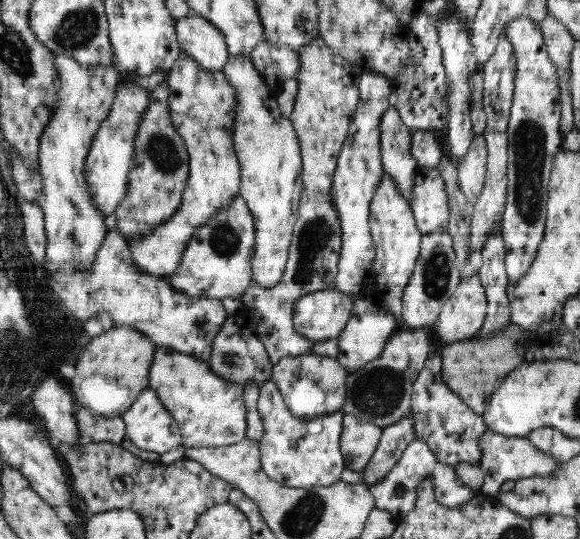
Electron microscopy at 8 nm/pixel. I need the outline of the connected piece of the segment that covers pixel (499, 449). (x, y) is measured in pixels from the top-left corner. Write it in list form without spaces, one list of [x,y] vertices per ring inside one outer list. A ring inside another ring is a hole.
[[[484,432],[478,438],[478,447],[482,452],[479,466],[485,473],[485,478],[480,489],[486,495],[497,496],[500,487],[506,480],[513,482],[532,476],[549,476],[560,464],[553,457],[536,449],[526,437],[506,436],[493,432]]]

